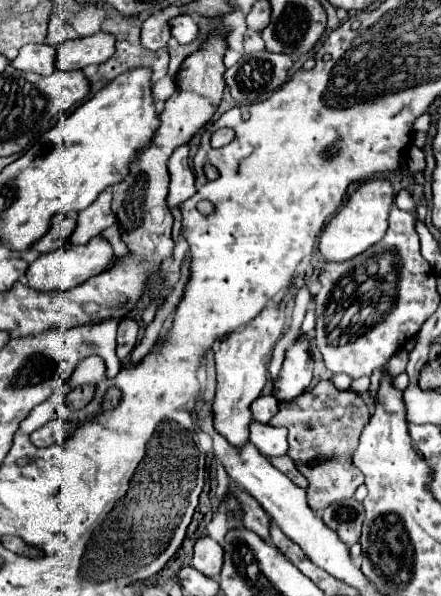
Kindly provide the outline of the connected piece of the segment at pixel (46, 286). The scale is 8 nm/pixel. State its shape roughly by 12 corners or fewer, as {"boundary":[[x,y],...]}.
{"boundary":[[84,247],[40,255],[26,283],[42,293],[68,291],[100,275],[112,247]]}

